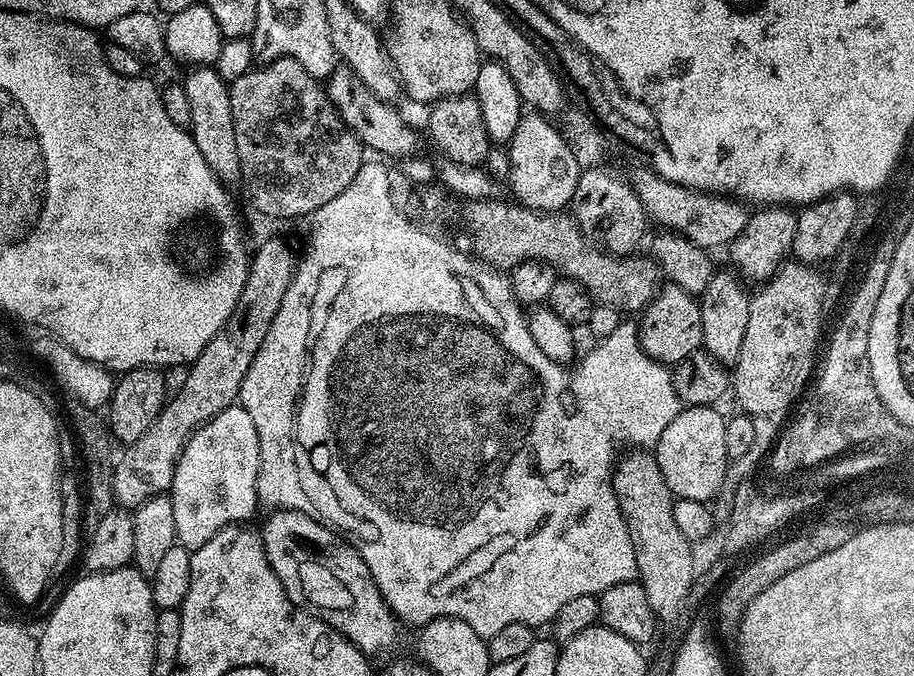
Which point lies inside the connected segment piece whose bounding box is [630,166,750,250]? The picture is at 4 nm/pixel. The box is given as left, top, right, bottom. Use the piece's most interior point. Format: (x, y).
(710, 220)

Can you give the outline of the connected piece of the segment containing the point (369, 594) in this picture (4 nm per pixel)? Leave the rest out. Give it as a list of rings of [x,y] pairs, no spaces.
[[[282,508],[271,513],[272,516],[262,527],[264,553],[286,594],[304,612],[309,612],[314,618],[326,622],[336,632],[341,632],[359,652],[373,654],[384,652],[396,640],[398,621],[396,615],[388,609],[388,604],[382,598],[366,562],[349,546],[342,537],[323,528],[318,521],[310,518],[304,512],[295,512]]]

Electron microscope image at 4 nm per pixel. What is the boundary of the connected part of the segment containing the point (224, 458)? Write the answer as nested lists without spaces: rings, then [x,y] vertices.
[[[239,406],[222,410],[192,433],[174,470],[170,495],[177,541],[195,550],[206,546],[224,528],[248,522],[258,509],[261,480],[260,443],[254,418]]]

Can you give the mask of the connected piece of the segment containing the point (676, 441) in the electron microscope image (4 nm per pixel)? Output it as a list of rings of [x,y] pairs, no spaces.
[[[687,406],[681,407],[676,413],[674,422],[670,422],[670,426],[666,426],[666,430],[662,430],[662,434],[657,436],[654,445],[654,455],[658,462],[658,470],[662,470],[662,478],[666,478],[666,486],[670,486],[673,496],[682,500],[703,500],[705,502],[711,501],[717,495],[721,488],[725,487],[726,480],[724,475],[728,476],[730,472],[730,461],[726,454],[726,426],[724,425],[725,417],[719,416],[716,413],[715,407],[709,406],[707,408],[690,408]]]

